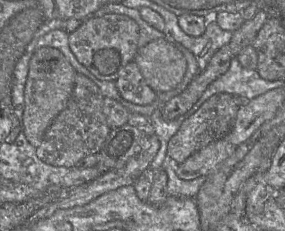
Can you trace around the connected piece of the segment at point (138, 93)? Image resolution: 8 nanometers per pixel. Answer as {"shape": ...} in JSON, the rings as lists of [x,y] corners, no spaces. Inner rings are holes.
{"shape":[[[135,60],[129,62],[115,80],[116,87],[122,98],[138,105],[149,105],[158,96],[144,80]]]}

